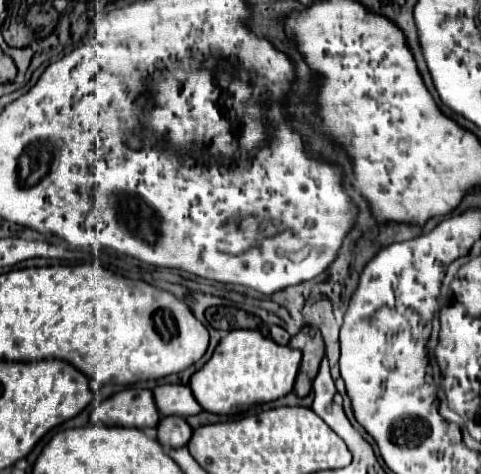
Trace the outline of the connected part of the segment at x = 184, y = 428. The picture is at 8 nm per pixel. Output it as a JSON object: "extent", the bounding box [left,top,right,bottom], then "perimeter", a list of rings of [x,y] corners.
{"extent":[158,416,192,448],"perimeter":[[[162,416],[158,422],[158,442],[170,448],[186,446],[192,438],[192,428],[182,416]]]}

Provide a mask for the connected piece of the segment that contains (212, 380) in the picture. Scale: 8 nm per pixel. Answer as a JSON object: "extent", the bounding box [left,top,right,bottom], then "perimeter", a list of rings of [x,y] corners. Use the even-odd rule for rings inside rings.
{"extent":[190,330,302,416],"perimeter":[[[232,330],[216,346],[212,358],[192,374],[190,390],[198,404],[212,414],[234,416],[256,404],[274,402],[292,392],[302,354],[290,346],[280,346],[258,330]]]}

